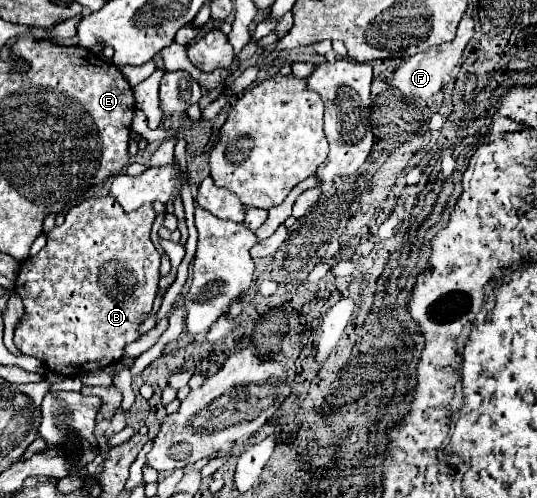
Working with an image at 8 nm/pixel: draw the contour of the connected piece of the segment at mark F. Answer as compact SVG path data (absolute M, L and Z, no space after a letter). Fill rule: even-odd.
M463 16L453 42L431 46L425 52L419 52L419 54L403 60L403 64L393 72L393 80L391 80L395 92L399 92L399 96L405 96L405 100L409 100L409 104L427 104L433 96L441 96L445 74L451 74L451 68L455 68L461 62L463 50L465 50L467 42L471 40L471 36L473 36L473 18Z

